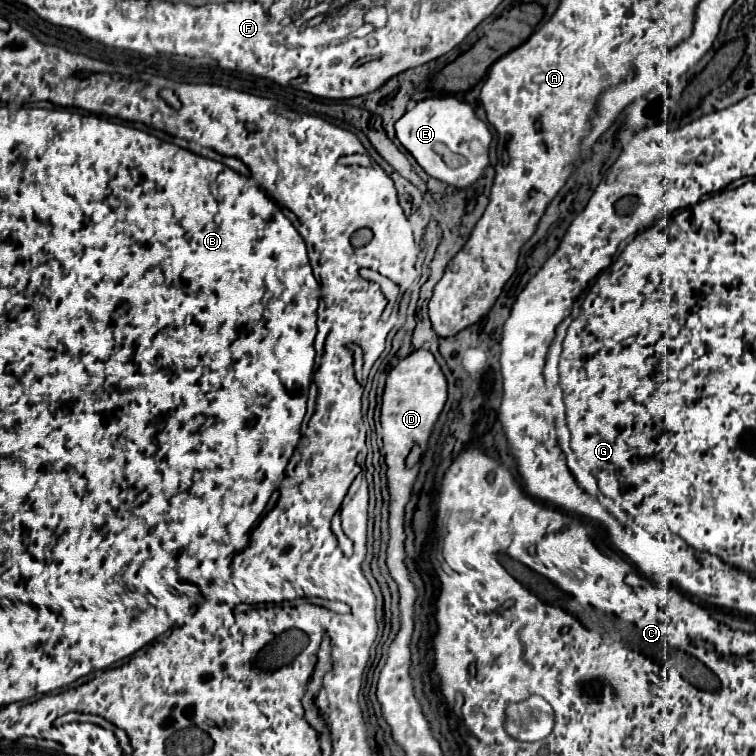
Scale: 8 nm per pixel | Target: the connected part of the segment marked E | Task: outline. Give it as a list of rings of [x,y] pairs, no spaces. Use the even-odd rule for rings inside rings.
[[[454,96],[426,98],[416,102],[396,122],[396,138],[416,158],[428,176],[448,186],[456,186],[458,190],[468,188],[472,182],[482,178],[486,166],[490,164],[488,148],[492,142],[492,132],[482,120],[476,118],[470,104]]]

